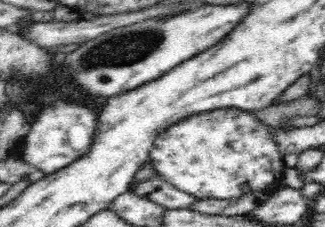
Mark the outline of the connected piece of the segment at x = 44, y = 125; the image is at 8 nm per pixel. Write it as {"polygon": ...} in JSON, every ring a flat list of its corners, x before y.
{"polygon":[[54,100,52,104,46,104,38,112,24,137,21,157,28,164,42,171,44,175,54,174,61,168,66,168,69,164,90,152,99,125,98,117,98,112,84,106,84,104,78,104,78,102]]}

